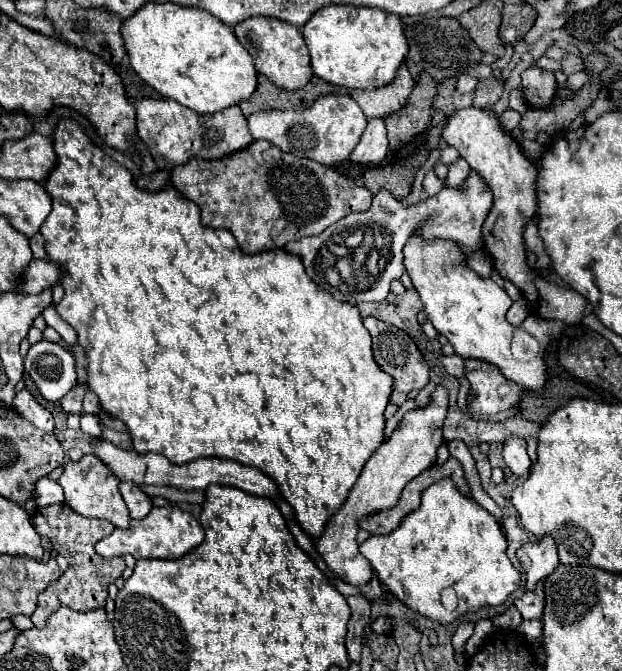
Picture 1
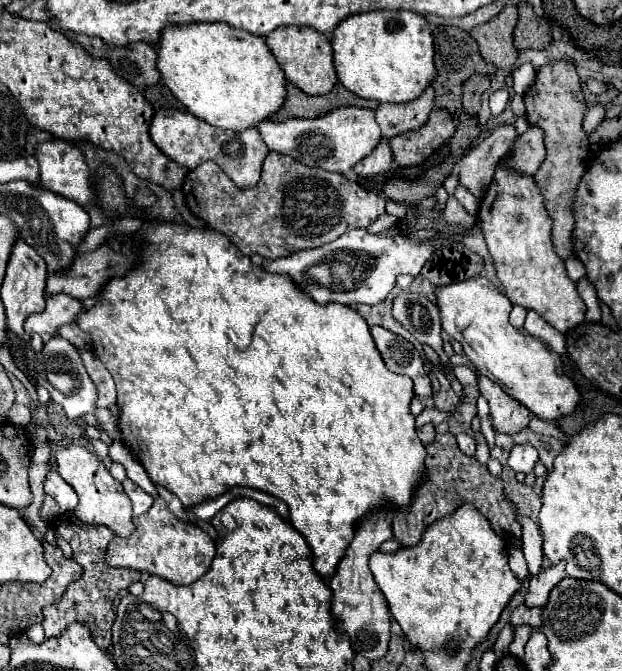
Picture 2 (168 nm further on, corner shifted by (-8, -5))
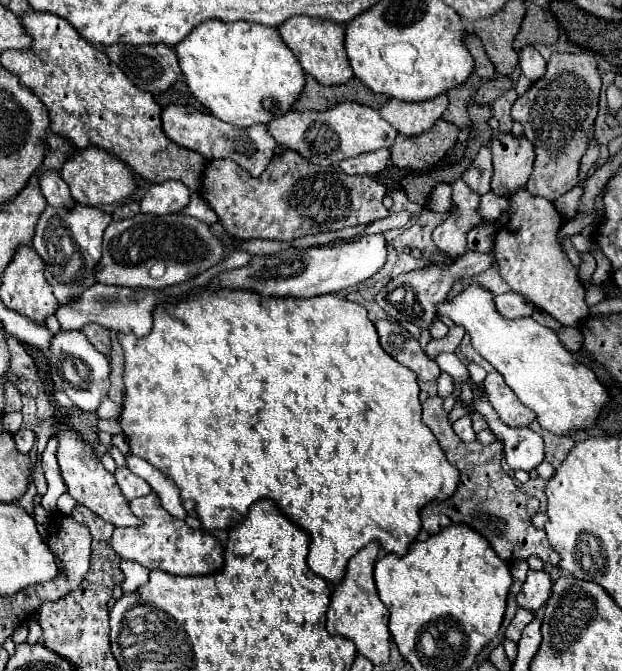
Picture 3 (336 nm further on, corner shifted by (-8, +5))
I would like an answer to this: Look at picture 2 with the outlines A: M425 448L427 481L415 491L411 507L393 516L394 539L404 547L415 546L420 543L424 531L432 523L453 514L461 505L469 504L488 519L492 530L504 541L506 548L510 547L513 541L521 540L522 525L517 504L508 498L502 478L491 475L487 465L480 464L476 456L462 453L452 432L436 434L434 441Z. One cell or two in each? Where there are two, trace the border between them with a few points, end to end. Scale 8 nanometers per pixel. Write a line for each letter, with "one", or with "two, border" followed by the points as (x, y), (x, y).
A: one

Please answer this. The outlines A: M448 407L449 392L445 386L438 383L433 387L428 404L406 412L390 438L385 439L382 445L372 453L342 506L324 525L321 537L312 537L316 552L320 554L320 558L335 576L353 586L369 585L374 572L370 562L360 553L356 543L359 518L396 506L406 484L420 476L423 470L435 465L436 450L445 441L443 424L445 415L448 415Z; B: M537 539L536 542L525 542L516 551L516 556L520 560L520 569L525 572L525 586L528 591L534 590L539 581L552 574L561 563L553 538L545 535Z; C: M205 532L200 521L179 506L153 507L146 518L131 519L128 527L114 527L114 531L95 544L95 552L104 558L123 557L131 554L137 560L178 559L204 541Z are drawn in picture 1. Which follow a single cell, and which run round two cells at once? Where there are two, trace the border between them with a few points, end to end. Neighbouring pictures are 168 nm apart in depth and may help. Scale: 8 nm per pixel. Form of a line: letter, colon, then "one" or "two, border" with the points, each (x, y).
A: one
B: one
C: one

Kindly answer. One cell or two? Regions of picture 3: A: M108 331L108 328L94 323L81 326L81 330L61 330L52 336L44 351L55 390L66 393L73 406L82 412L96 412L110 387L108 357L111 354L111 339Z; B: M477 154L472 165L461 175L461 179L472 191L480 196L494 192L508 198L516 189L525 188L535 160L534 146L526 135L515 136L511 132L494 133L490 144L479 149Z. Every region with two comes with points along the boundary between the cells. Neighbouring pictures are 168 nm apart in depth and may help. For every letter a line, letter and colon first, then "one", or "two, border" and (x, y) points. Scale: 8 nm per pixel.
A: two, border (81, 330), (87, 340), (107, 357)
B: two, border (490, 144), (492, 164), (491, 191)

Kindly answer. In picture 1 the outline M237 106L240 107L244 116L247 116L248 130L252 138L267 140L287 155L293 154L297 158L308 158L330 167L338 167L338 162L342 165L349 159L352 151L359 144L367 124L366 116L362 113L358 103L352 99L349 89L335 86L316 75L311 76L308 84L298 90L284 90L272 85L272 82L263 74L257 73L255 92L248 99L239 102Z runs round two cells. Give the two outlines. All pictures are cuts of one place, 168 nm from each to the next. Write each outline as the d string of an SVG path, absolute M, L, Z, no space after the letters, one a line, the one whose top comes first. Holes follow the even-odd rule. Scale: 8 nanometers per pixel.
M257 73L257 87L248 99L237 104L244 116L251 116L255 112L268 110L305 110L319 97L330 94L350 94L350 90L342 86L335 86L318 76L311 76L306 86L298 90L284 90Z
M330 94L317 98L305 110L268 110L247 117L252 138L267 140L285 154L308 158L325 166L340 165L349 159L366 129L367 119L350 94Z

